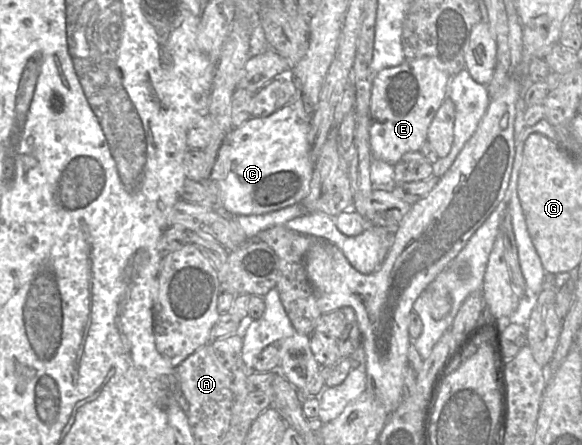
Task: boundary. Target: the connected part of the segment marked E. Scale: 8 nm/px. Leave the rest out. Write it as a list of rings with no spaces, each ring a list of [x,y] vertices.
[[[429,57],[406,59],[400,65],[395,66],[395,67],[385,68],[385,69],[381,70],[380,72],[378,72],[374,76],[374,79],[372,82],[371,100],[370,100],[370,118],[371,118],[370,146],[371,146],[371,152],[372,152],[373,159],[383,160],[387,163],[395,165],[405,153],[420,150],[420,148],[427,141],[428,128],[429,128],[436,112],[438,111],[439,107],[444,102],[444,100],[447,98],[448,84],[450,82],[451,77],[453,77],[453,76],[450,76],[446,72],[440,70],[436,66],[435,62]]]

